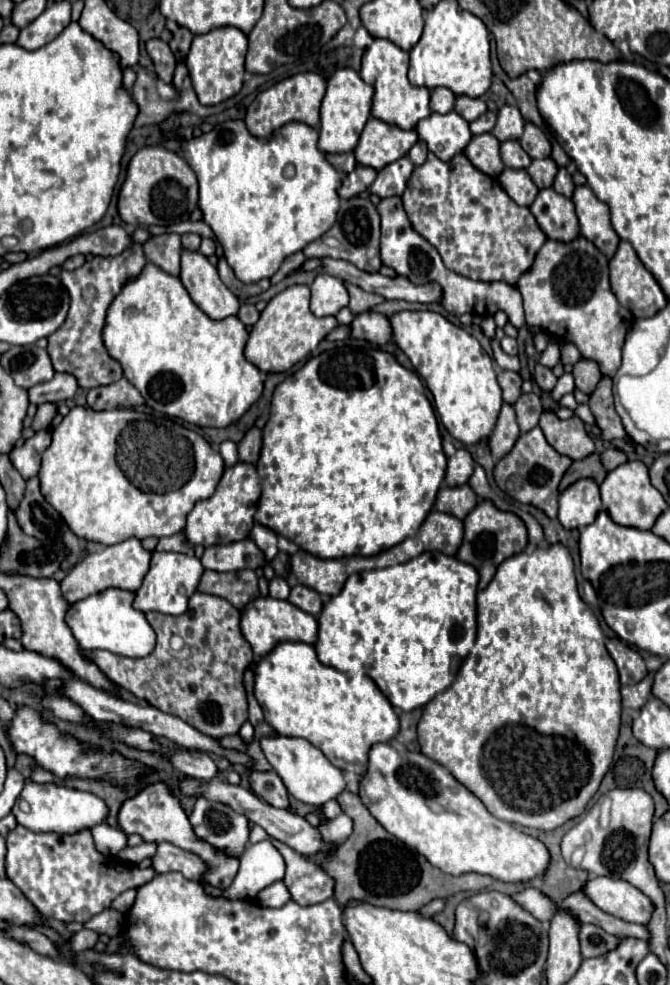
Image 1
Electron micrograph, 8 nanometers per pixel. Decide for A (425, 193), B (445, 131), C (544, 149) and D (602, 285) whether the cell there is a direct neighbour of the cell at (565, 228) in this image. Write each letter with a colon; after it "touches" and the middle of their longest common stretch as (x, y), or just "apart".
A: touches (537, 223)
B: apart
C: apart
D: touches (562, 241)

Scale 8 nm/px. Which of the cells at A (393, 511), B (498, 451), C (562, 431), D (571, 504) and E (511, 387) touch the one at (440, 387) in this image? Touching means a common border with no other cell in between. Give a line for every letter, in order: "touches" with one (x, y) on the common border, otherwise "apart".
A: touches (426, 391)
B: touches (496, 421)
C: apart
D: apart
E: touches (499, 385)

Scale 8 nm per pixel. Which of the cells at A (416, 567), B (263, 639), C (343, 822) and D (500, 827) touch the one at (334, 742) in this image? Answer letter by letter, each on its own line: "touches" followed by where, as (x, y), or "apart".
A: touches (357, 671)
B: touches (285, 642)
C: apart
D: touches (369, 752)

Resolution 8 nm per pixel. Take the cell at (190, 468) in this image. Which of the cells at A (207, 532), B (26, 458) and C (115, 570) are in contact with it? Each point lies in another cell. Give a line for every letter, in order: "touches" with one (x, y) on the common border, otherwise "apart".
A: touches (203, 499)
B: touches (44, 451)
C: touches (122, 541)

